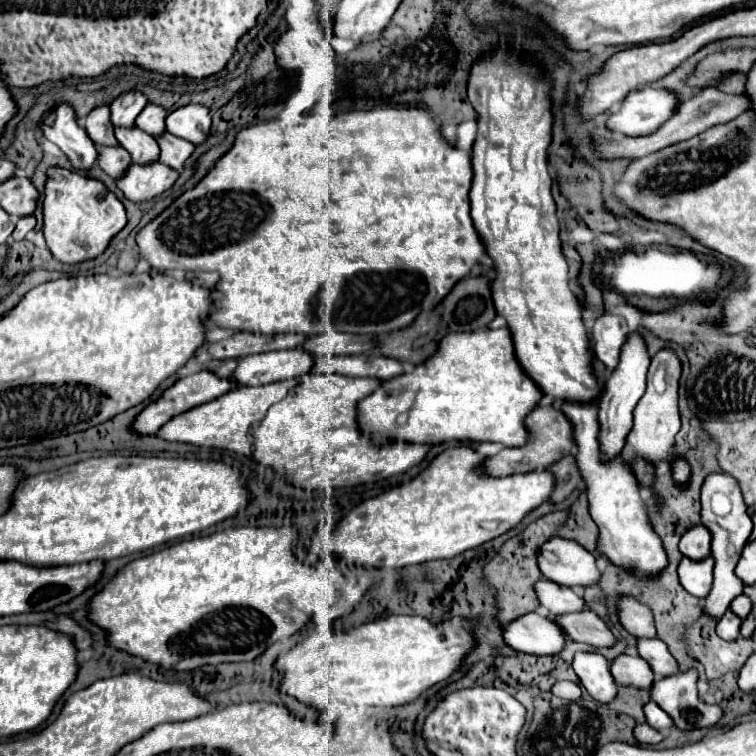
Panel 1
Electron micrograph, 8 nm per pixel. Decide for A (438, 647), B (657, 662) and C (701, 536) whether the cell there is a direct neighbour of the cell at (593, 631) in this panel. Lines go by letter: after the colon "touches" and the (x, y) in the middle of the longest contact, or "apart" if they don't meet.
A: apart
B: apart
C: apart

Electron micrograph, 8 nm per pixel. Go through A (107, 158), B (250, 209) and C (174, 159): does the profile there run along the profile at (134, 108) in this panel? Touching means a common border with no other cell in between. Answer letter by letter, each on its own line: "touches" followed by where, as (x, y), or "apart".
A: apart
B: apart
C: apart

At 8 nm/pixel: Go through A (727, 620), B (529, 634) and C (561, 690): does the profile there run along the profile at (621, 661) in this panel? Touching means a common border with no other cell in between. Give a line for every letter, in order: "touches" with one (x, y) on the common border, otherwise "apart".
A: apart
B: apart
C: apart

